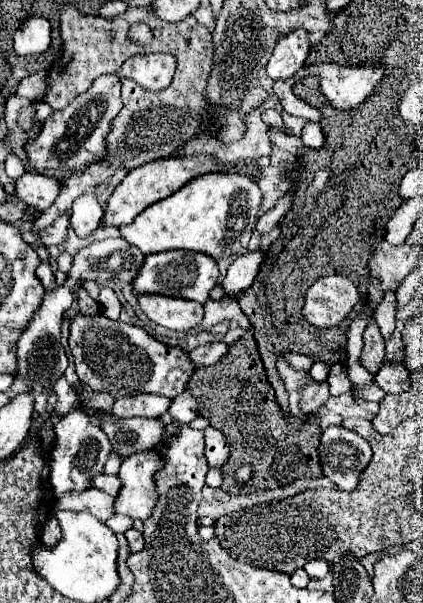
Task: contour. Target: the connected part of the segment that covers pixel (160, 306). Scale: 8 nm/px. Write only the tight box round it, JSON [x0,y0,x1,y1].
[137,294,203,330]

